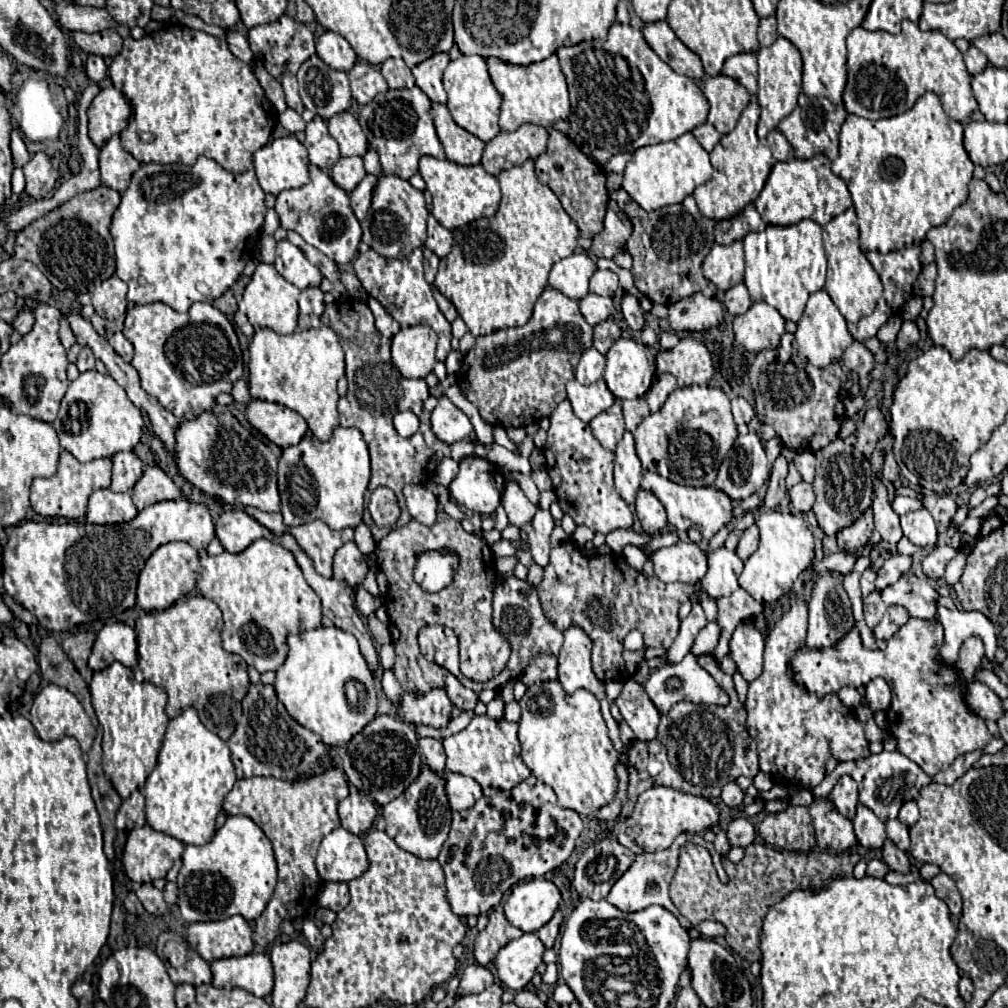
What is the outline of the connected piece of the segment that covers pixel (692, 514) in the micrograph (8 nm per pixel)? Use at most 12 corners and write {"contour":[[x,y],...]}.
{"contour":[[646,472],[640,484],[666,508],[668,524],[696,526],[706,540],[732,518],[716,490],[678,486]]}

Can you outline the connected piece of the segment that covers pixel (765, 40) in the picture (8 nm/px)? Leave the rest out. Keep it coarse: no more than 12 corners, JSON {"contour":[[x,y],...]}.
{"contour":[[762,18],[758,26],[760,46],[778,38],[776,18]]}

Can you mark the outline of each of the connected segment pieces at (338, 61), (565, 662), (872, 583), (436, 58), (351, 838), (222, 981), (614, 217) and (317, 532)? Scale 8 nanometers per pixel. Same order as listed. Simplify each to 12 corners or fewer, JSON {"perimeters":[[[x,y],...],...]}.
{"perimeters":[[[324,32],[316,52],[334,70],[356,64],[352,46],[336,32]],[[572,624],[558,654],[558,680],[568,694],[586,688],[604,710],[620,754],[618,724],[610,716],[604,682],[590,664],[590,636]],[[868,568],[862,578],[862,596],[876,590],[876,568]],[[434,54],[416,64],[416,86],[432,100],[446,104],[442,72],[448,54]],[[344,828],[320,844],[322,882],[348,882],[368,868],[362,840]],[[268,954],[214,960],[212,984],[260,998],[274,988]],[[610,200],[604,230],[592,238],[598,258],[626,252],[632,224]],[[322,520],[290,528],[320,576],[332,578],[332,556],[354,530]]]}

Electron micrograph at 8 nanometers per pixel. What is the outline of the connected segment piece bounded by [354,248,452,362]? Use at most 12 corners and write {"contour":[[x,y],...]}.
{"contour":[[372,248],[354,262],[364,290],[400,328],[438,334],[450,352],[450,322],[424,278],[422,250],[384,258]]}

